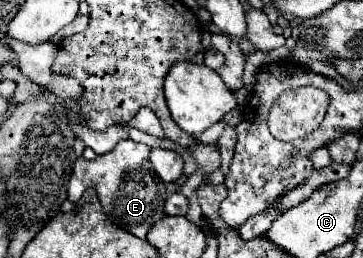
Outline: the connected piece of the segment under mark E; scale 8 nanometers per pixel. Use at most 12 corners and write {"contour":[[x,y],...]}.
{"contour":[[121,140],[77,158],[67,190],[95,188],[115,226],[145,238],[165,216],[151,148]]}

